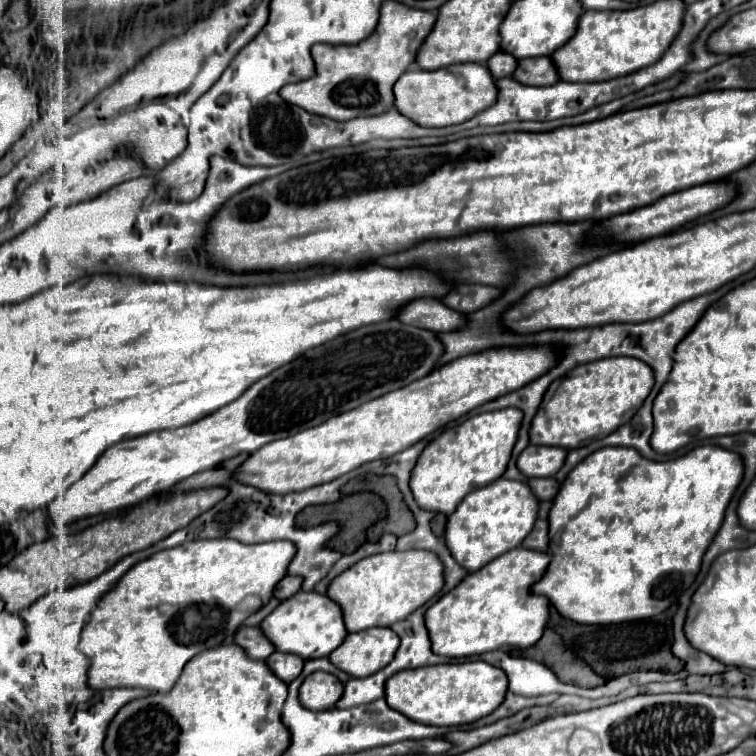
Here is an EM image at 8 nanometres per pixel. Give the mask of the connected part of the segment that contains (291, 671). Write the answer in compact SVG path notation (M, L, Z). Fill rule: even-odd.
M272 652L264 662L286 684L290 684L304 668L302 658L298 658L296 654L284 654L284 652Z

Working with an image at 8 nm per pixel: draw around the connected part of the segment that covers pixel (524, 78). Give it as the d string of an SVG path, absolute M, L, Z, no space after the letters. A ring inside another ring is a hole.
M534 58L534 60L518 60L518 66L514 70L514 80L520 84L534 84L534 86L546 86L556 84L558 72L550 58Z

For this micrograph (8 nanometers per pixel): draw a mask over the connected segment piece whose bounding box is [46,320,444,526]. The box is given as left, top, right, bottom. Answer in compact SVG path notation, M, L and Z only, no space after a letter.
M398 320L346 332L346 336L338 336L338 340L322 344L322 348L312 348L298 360L270 372L270 376L254 382L238 400L194 424L186 424L186 428L150 432L114 444L114 448L108 448L96 460L86 476L46 506L46 516L56 526L66 526L88 516L134 506L170 490L176 482L196 472L214 468L226 458L240 452L252 454L268 442L294 436L304 428L318 426L336 414L424 378L434 370L442 350L434 332L406 326Z

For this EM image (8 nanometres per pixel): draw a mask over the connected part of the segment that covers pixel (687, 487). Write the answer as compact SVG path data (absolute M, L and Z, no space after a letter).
M608 446L608 448L600 448L600 450L592 452L566 476L566 480L560 486L558 496L552 502L552 508L548 512L548 524L550 524L548 536L550 536L552 562L546 570L546 574L542 576L542 580L538 580L538 584L534 584L534 588L530 588L530 592L546 596L550 600L550 604L558 610L560 616L564 616L572 622L578 622L578 624L600 624L600 626L622 624L622 622L646 620L646 618L652 618L656 614L664 612L694 582L694 578L700 570L702 556L722 526L726 506L732 500L732 496L742 480L742 472L744 472L742 458L736 452L724 450L720 446L698 446L670 462L652 462L652 460L642 458L634 448L622 448L622 446Z

